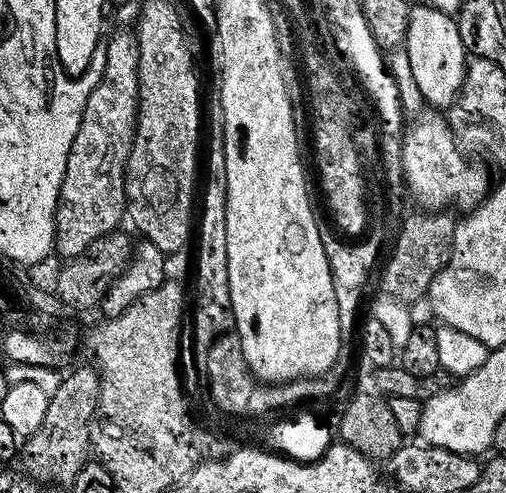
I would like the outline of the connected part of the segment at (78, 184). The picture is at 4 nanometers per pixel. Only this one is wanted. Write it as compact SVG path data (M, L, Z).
M136 32L115 34L109 46L104 46L103 55L104 51L105 66L81 112L79 131L75 131L57 196L55 253L61 259L79 256L91 243L116 230L126 216L125 161L133 146L133 130L137 128Z

